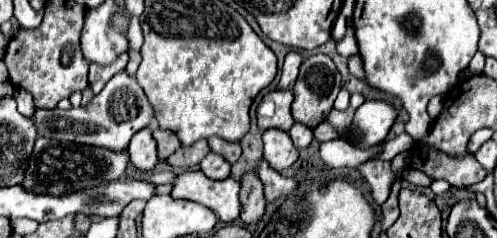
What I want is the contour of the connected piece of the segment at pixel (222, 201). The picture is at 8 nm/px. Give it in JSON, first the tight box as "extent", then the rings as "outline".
{"extent":[172,170,240,222],"outline":[[[188,170],[176,176],[172,198],[184,198],[208,206],[220,222],[240,218],[240,182],[232,176],[226,180],[210,180],[200,170]]]}

